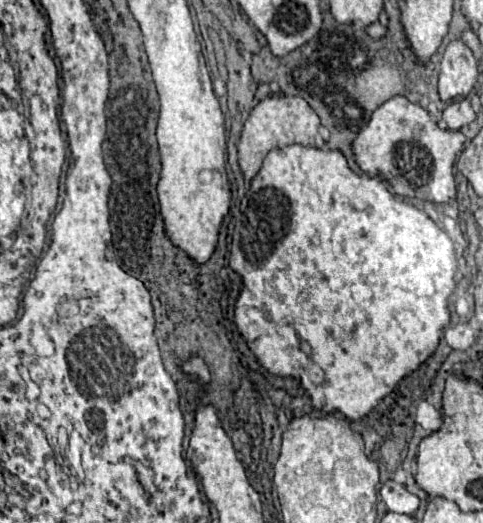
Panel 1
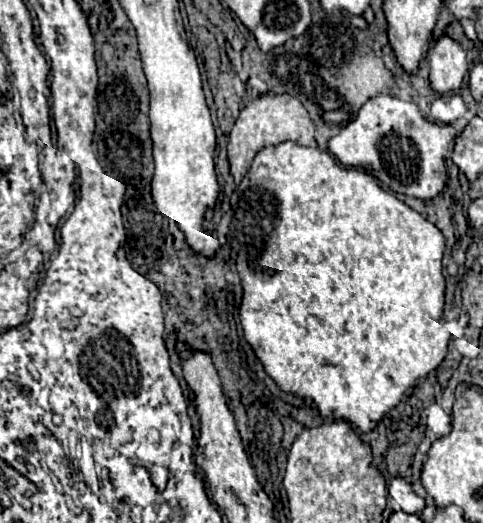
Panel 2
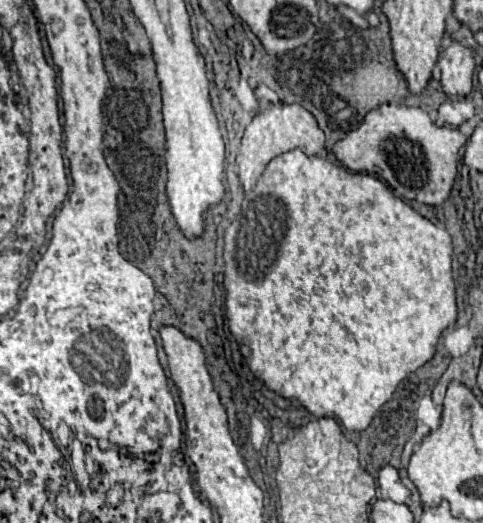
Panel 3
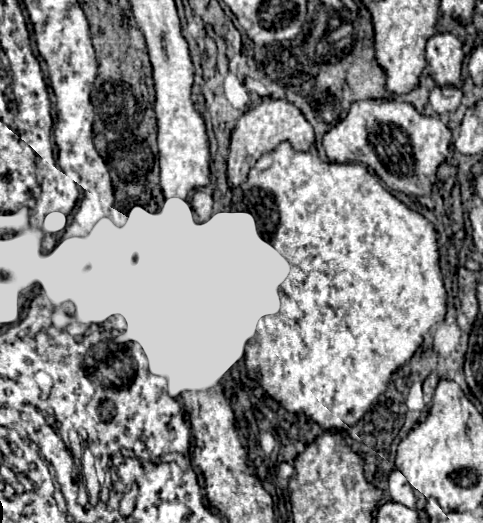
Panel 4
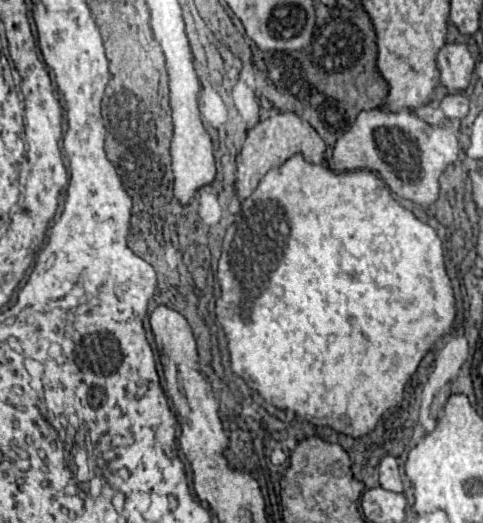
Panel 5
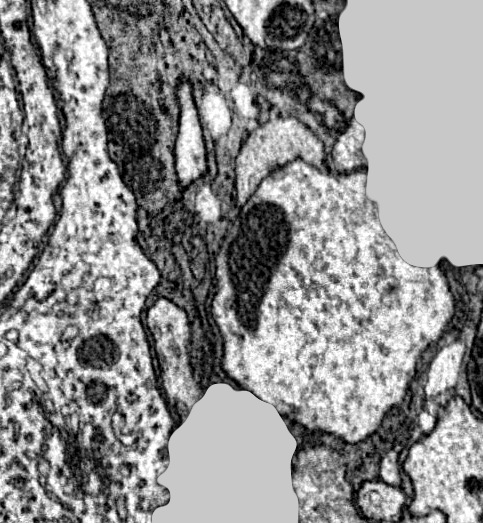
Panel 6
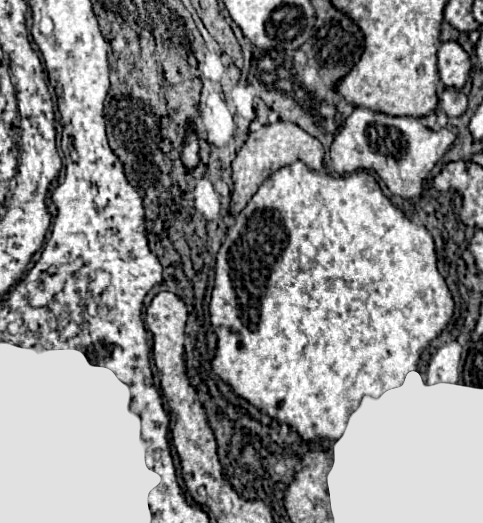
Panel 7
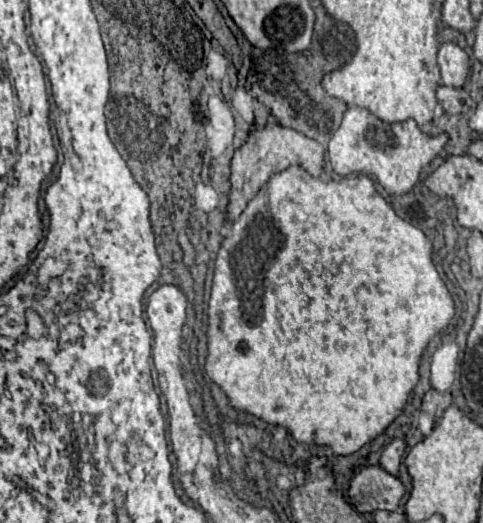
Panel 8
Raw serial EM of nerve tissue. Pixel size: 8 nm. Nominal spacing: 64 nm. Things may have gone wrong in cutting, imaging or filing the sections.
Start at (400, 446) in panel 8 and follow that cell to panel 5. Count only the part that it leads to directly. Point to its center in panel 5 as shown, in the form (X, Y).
(389, 474)

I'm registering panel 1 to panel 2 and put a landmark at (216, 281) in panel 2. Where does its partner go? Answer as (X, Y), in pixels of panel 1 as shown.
(206, 276)

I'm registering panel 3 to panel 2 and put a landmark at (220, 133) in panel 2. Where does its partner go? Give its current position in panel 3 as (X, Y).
(230, 138)

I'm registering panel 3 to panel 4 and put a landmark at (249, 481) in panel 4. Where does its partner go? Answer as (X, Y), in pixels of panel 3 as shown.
(239, 472)

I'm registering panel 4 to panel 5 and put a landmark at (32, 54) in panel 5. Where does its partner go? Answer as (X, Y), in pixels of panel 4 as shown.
(22, 45)

